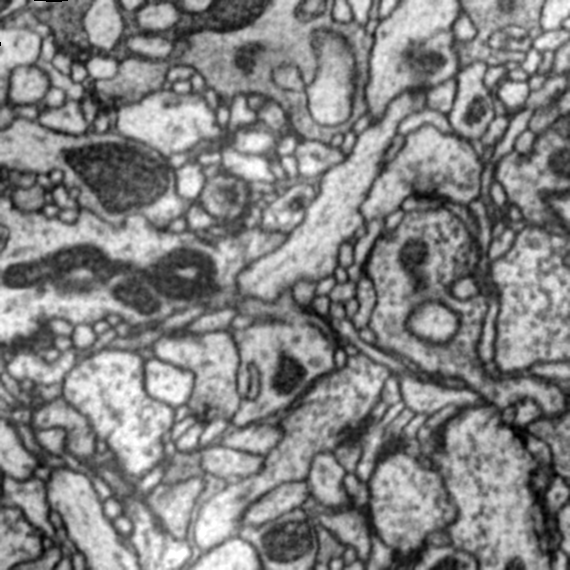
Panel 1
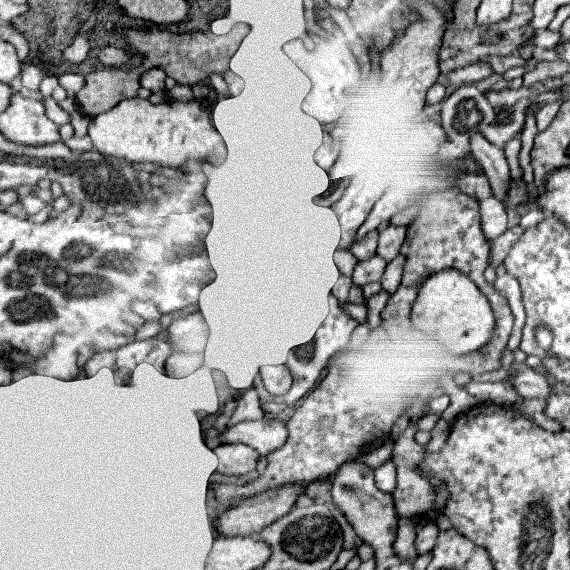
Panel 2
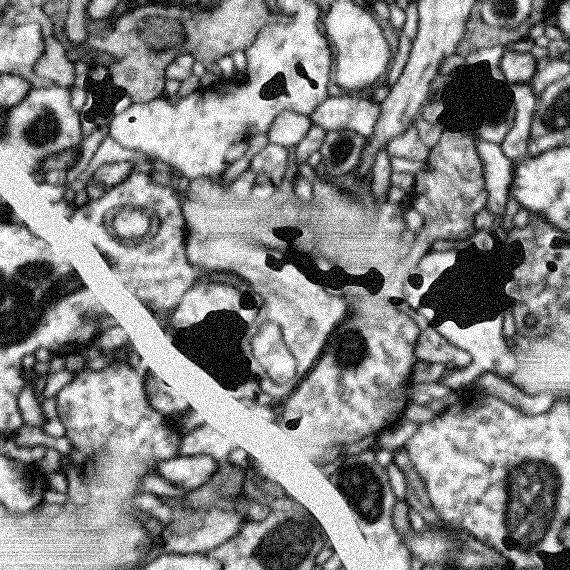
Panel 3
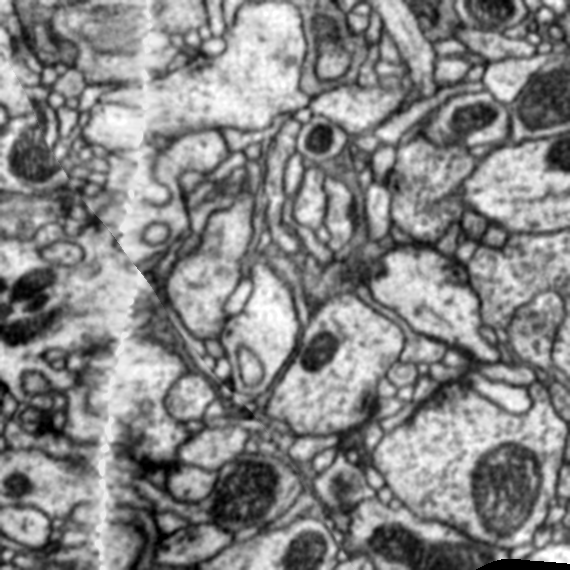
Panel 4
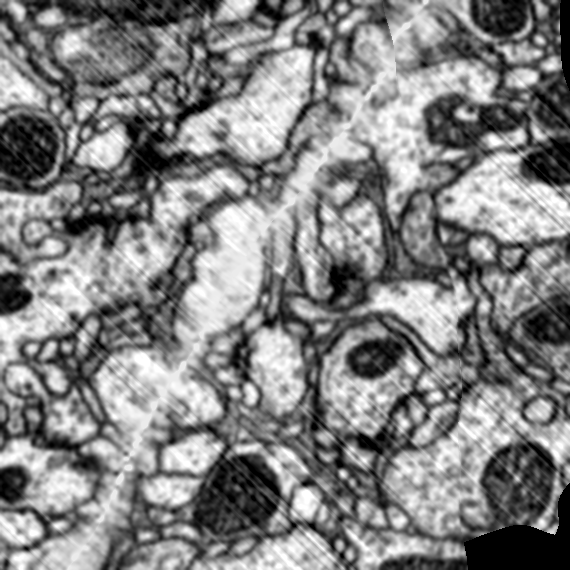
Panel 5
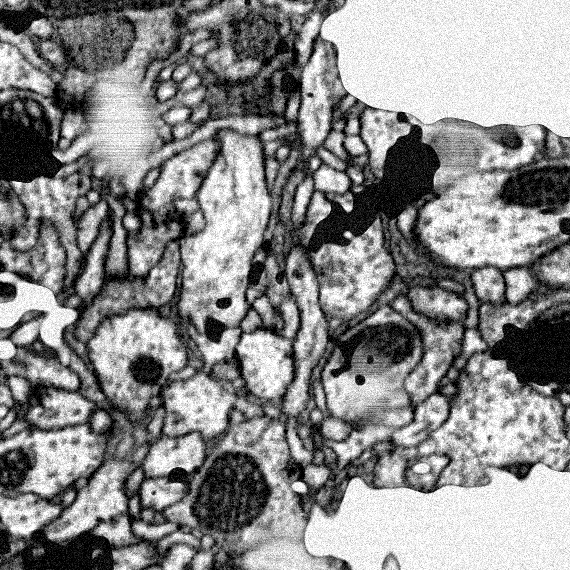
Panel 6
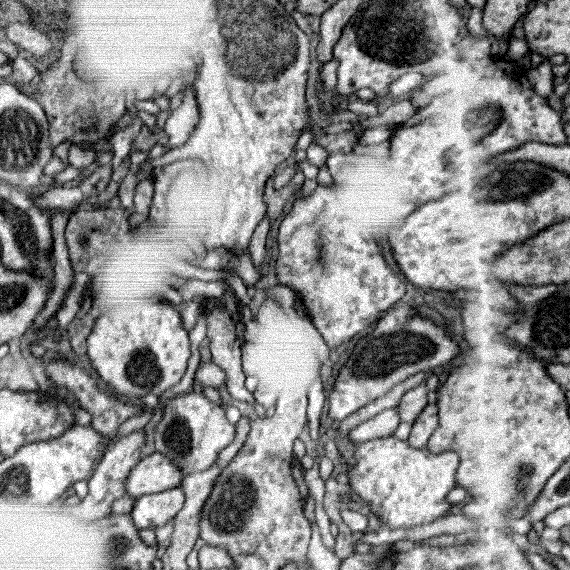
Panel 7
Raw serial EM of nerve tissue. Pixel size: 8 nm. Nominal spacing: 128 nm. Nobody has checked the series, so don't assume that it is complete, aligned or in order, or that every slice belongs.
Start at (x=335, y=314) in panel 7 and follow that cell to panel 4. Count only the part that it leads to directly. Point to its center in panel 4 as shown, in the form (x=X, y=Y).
(x=311, y=203)

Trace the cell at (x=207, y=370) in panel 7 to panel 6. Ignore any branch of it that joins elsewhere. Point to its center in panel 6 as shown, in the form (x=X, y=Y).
(x=229, y=370)

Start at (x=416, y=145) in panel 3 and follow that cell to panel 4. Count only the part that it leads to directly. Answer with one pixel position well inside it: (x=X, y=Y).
(x=368, y=142)

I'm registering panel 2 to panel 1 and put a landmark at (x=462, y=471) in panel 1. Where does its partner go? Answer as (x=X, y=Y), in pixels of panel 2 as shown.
(x=482, y=462)

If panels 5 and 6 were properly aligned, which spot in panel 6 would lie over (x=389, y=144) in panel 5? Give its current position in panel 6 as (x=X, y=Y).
(x=384, y=139)

